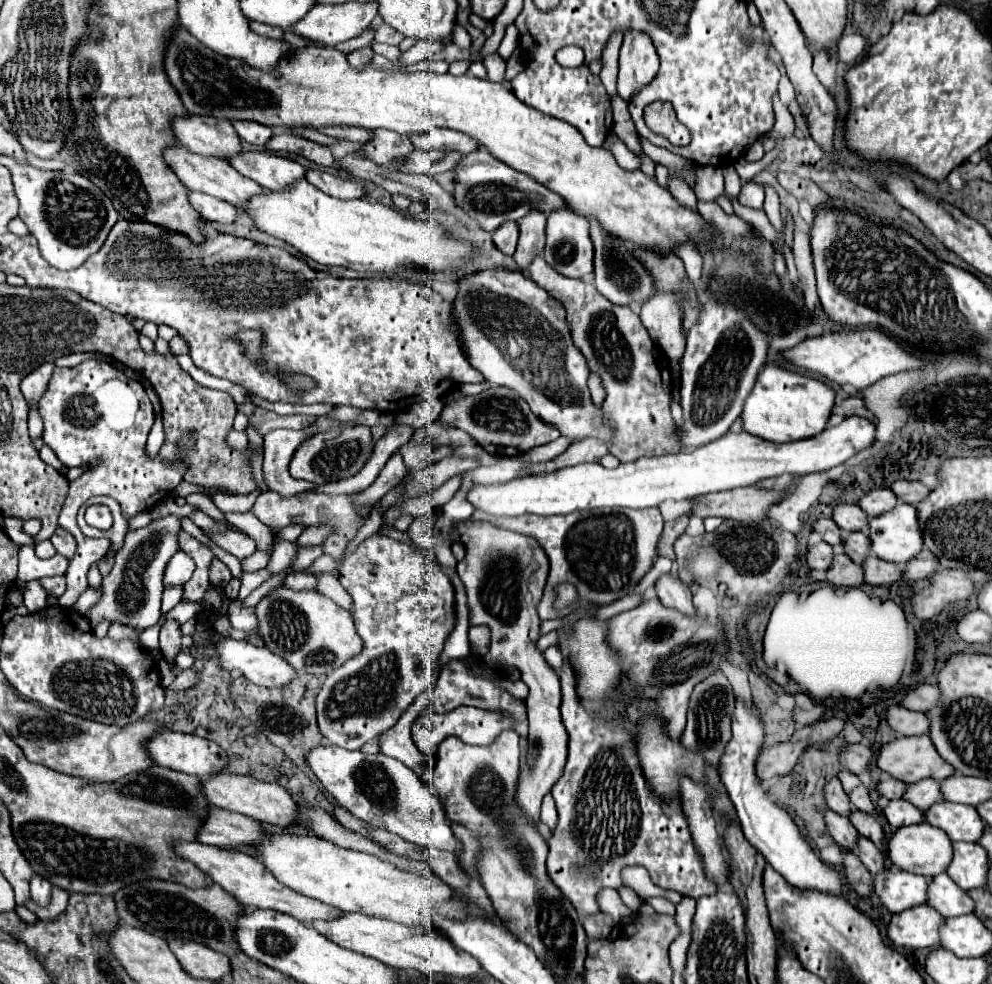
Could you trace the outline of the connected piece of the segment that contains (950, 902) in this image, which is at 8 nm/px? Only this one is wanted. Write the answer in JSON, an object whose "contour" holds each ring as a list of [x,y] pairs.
{"contour":[[[938,874],[930,880],[926,904],[938,910],[942,916],[962,916],[974,912],[974,900],[954,884],[948,874]]]}

